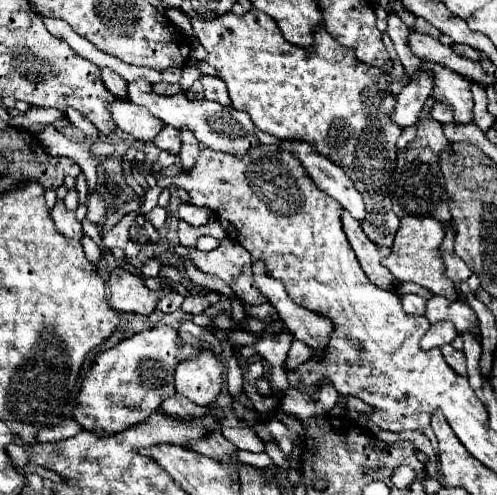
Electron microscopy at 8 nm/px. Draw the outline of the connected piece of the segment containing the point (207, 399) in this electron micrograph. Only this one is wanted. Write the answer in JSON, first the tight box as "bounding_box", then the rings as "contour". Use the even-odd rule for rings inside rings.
{"bounding_box":[174,349,222,405],"contour":[[[194,349],[192,359],[182,361],[174,373],[174,387],[196,405],[212,405],[222,389],[222,361],[210,349]]]}

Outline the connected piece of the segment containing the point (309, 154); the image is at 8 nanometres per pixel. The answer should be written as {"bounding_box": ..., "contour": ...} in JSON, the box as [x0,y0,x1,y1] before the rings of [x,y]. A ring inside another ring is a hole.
{"bounding_box":[282,141,366,221],"contour":[[[288,141],[282,143],[284,151],[296,153],[302,161],[302,165],[308,169],[308,175],[314,179],[314,183],[328,193],[332,199],[336,199],[354,219],[364,221],[366,219],[366,205],[362,201],[362,195],[354,187],[354,183],[348,179],[348,175],[338,169],[332,161],[326,157],[318,155],[308,143],[298,143],[298,141]]]}

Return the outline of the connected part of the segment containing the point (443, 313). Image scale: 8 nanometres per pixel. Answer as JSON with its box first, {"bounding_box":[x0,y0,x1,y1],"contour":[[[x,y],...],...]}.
{"bounding_box":[426,295,480,337],"contour":[[[434,295],[426,305],[426,319],[430,323],[438,321],[452,321],[456,325],[458,335],[470,333],[474,337],[480,337],[480,325],[476,313],[470,309],[464,301],[450,301],[446,297]]]}

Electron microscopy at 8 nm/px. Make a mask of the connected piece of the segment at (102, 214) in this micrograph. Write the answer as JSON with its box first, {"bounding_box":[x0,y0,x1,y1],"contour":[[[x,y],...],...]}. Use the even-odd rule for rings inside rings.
{"bounding_box":[88,193,106,223],"contour":[[[92,193],[88,201],[88,219],[92,223],[102,223],[106,219],[106,203],[98,193]]]}

